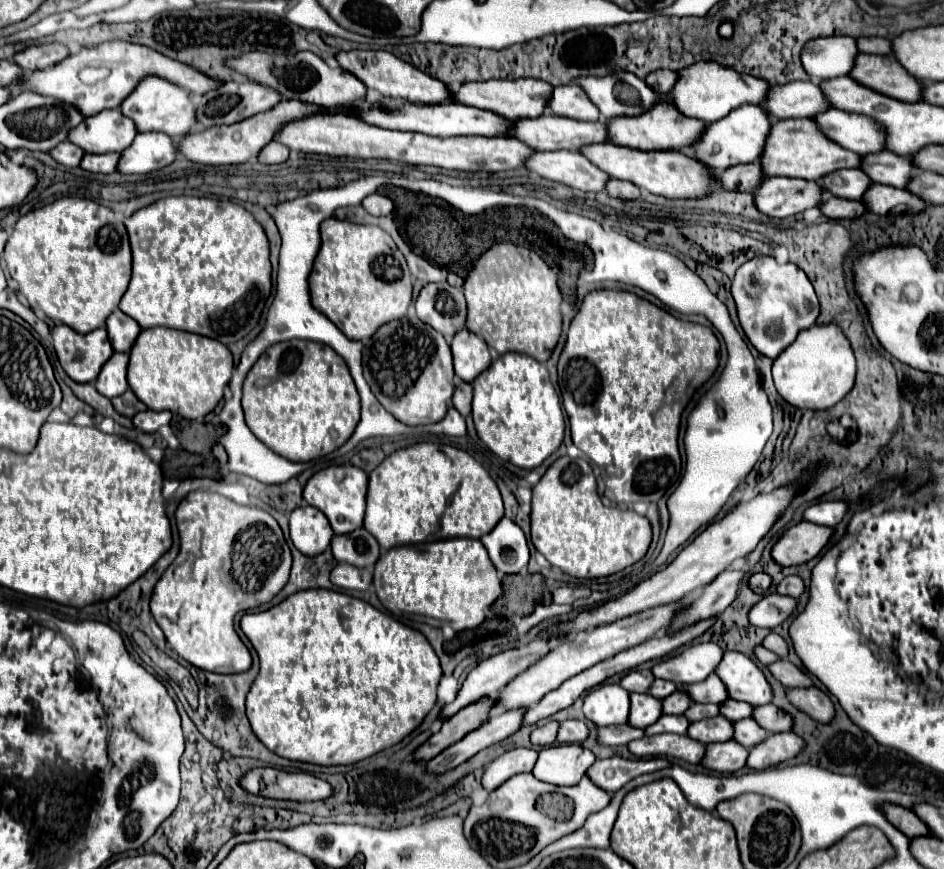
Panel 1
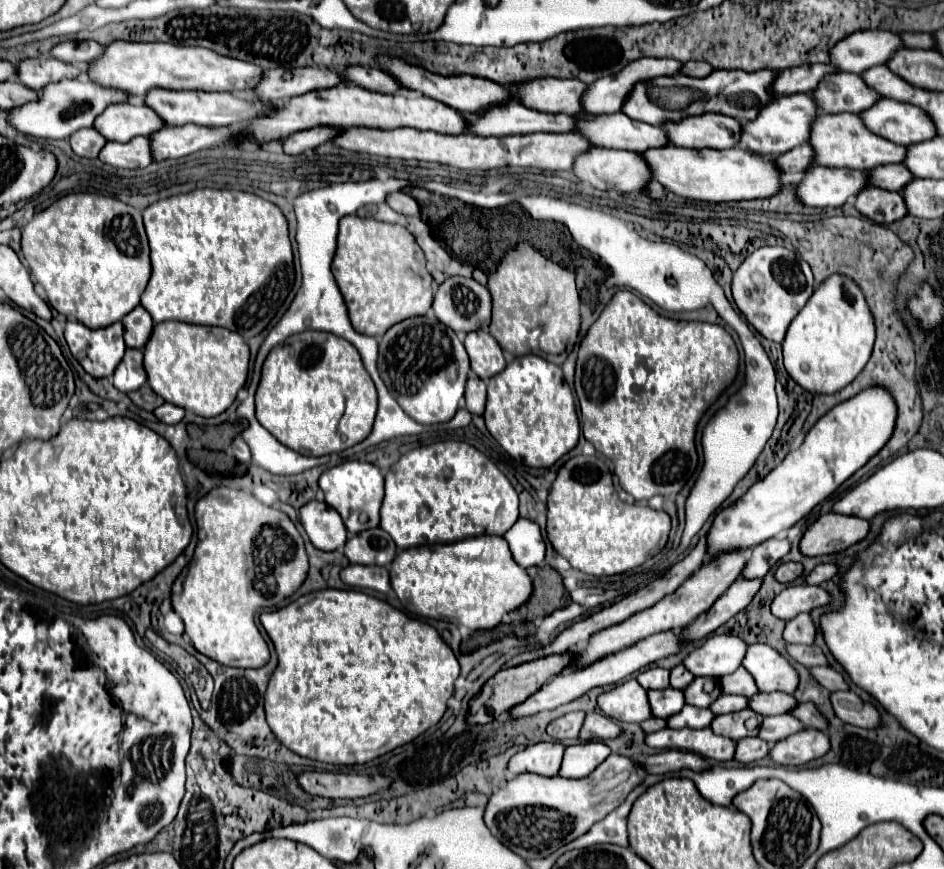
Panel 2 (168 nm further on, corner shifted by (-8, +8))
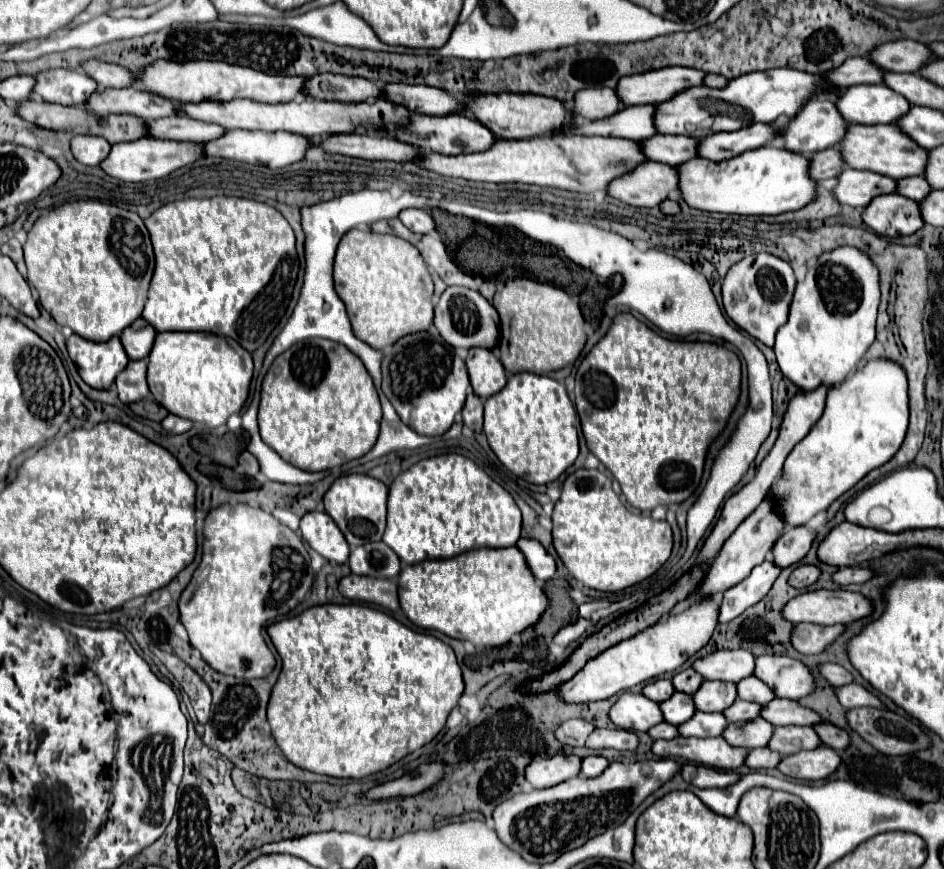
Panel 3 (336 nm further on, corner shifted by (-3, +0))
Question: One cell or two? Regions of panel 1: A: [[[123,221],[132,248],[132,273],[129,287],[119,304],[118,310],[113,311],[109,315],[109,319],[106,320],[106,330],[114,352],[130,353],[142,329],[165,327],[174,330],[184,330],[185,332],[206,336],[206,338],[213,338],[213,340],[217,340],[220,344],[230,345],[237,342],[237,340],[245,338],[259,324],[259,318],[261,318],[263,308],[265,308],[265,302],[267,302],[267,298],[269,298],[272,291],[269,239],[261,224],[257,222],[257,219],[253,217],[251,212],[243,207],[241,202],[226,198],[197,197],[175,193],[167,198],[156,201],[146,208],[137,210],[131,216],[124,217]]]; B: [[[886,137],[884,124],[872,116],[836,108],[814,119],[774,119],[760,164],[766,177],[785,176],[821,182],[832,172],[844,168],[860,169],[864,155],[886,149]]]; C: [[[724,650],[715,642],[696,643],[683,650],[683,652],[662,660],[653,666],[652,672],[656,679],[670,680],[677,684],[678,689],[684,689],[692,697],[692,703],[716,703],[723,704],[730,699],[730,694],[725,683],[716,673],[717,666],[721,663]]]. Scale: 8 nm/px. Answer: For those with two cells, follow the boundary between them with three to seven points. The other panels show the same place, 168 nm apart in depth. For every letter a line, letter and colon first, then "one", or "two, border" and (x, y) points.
A: two, border (118, 309), (120, 308), (127, 313), (141, 329)
B: two, border (813, 119), (838, 143), (863, 155)
C: two, border (715, 673), (713, 672), (700, 682), (677, 686)

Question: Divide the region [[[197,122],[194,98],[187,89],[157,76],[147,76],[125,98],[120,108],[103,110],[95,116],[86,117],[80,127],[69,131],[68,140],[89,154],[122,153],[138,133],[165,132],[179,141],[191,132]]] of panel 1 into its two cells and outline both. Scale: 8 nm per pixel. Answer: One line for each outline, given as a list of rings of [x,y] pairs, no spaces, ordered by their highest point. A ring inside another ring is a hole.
[[[147,76],[141,80],[135,90],[125,98],[120,110],[133,120],[138,133],[165,132],[177,141],[187,136],[198,122],[194,98],[188,90],[157,76]]]
[[[112,108],[86,117],[80,127],[69,131],[68,140],[89,154],[122,153],[137,135],[133,120],[120,108]]]

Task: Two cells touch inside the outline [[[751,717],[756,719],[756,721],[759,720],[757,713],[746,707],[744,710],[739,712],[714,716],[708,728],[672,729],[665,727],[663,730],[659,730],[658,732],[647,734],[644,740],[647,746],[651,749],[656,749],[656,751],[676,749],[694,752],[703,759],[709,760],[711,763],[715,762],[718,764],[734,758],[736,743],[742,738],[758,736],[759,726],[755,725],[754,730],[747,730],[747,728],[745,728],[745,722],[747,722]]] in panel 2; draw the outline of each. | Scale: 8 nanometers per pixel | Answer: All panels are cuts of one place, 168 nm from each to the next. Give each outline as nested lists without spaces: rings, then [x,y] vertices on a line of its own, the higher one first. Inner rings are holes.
[[[746,707],[739,712],[714,716],[708,728],[711,728],[714,734],[725,736],[725,738],[730,738],[737,743],[742,738],[758,736],[759,726],[755,725],[754,730],[745,728],[745,722],[751,717],[756,721],[759,720],[757,713]]]
[[[665,727],[652,732],[644,738],[646,745],[656,751],[684,750],[694,752],[711,763],[732,760],[735,755],[736,743],[730,738],[714,734],[711,728],[672,729]]]

